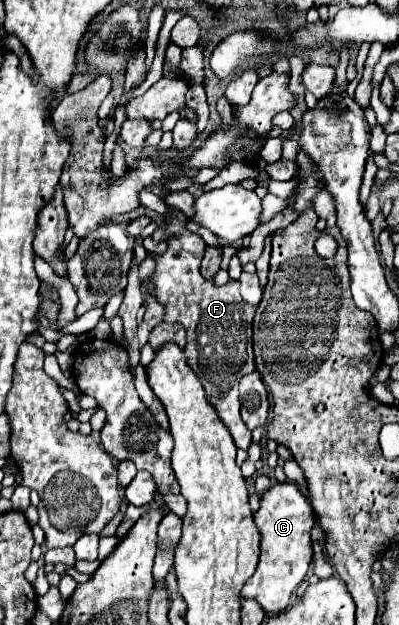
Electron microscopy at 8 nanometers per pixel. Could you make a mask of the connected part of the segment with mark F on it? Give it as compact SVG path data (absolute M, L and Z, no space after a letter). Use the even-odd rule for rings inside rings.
M170 206L169 209L172 215L165 219L167 226L157 228L152 236L157 243L166 240L167 248L164 254L150 254L150 258L156 262L150 282L154 286L156 300L164 306L164 322L178 322L188 334L184 354L190 368L202 380L208 402L214 406L218 418L232 434L234 444L242 450L248 450L248 444L252 442L252 430L248 430L240 418L238 380L256 370L252 352L252 318L256 306L250 306L242 300L236 280L228 280L228 284L216 288L214 280L206 280L200 274L200 262L206 244L198 234L186 230L186 218L181 212Z

